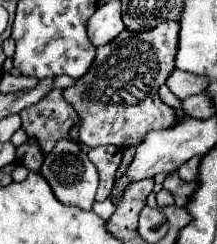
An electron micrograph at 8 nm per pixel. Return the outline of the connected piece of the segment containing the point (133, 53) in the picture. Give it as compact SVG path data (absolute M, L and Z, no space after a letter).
M162 21L162 25L146 33L122 31L110 45L98 49L90 73L64 91L66 101L80 115L80 141L86 147L116 145L124 149L154 129L170 129L178 123L174 109L158 97L160 85L174 71L178 33L178 21Z

